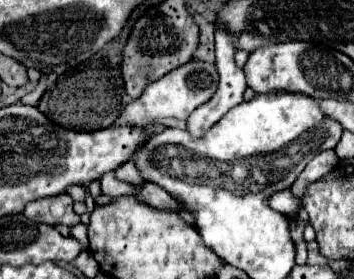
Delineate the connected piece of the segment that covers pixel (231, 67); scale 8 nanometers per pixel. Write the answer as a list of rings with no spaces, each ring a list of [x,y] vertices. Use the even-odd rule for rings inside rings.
[[[225,25],[217,27],[215,29],[215,57],[217,57],[215,65],[217,65],[217,71],[219,71],[221,79],[219,79],[217,93],[205,105],[197,107],[187,119],[187,129],[197,137],[205,135],[205,131],[209,131],[209,127],[213,123],[217,123],[231,107],[235,107],[243,101],[243,93],[247,89],[247,79],[245,79],[245,71],[241,67],[237,67],[237,63],[235,63],[235,51],[237,51],[237,47],[235,47],[235,41],[233,41],[233,33]]]

